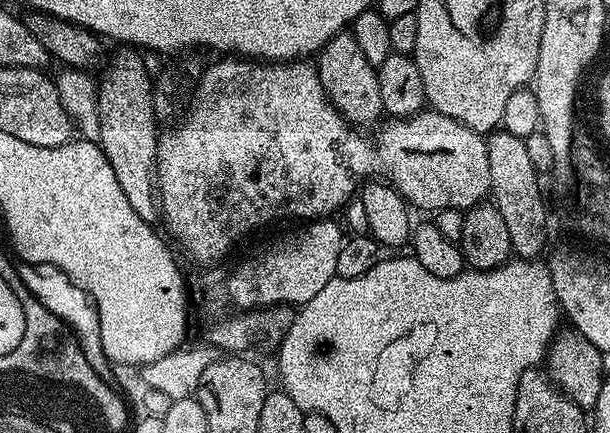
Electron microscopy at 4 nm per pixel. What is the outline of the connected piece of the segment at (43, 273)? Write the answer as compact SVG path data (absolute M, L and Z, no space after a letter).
M27 262L21 263L18 271L20 281L27 286L30 295L38 302L42 302L42 306L46 306L46 310L50 310L58 319L63 320L70 329L76 341L80 343L82 354L86 354L86 362L90 362L94 374L98 374L98 378L111 381L114 365L111 360L106 358L106 354L102 350L102 330L98 310L90 297L62 272L45 270L43 267Z

